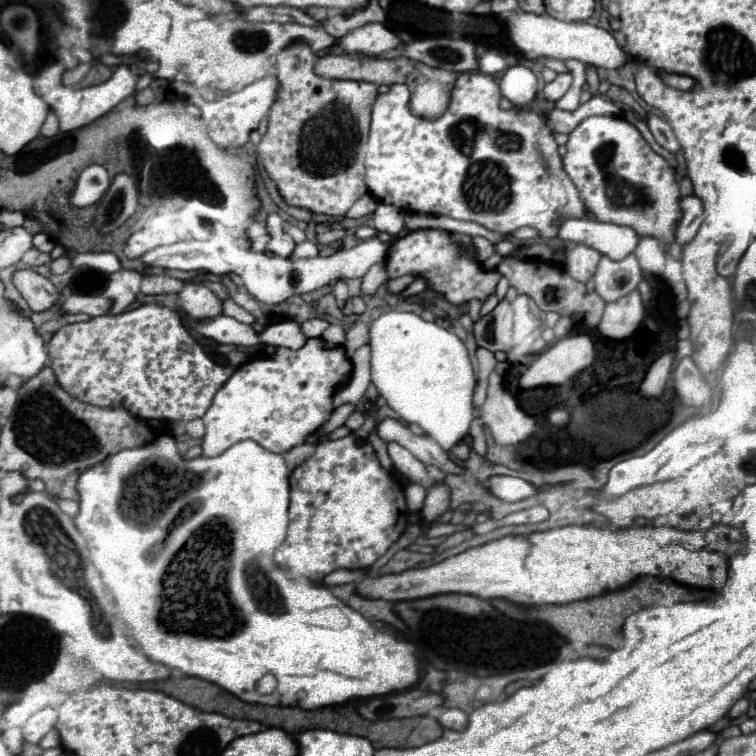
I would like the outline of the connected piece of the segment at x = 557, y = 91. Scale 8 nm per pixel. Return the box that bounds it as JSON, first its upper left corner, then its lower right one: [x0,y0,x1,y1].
[542,72,572,102]

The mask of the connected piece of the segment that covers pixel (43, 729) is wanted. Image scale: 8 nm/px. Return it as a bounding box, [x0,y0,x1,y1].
[22,708,56,744]

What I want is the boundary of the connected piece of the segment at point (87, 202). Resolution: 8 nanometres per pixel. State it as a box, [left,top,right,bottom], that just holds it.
[70,164,110,208]

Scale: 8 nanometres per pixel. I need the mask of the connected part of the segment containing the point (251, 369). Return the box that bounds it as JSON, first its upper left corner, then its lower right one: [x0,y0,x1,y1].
[202,338,354,456]

